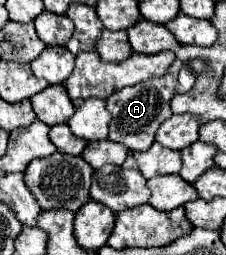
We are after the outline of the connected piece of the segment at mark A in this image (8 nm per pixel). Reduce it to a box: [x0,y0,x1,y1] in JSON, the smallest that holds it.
[106,59,184,151]

